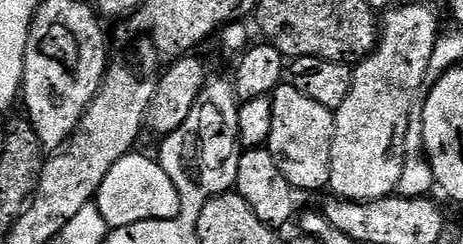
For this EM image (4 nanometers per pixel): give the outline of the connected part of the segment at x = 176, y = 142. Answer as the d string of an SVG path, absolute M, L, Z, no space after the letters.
M211 79L180 130L161 141L162 149L156 152L156 159L178 187L183 221L196 222L200 218L200 210L204 210L212 198L223 196L236 185L240 155L239 107L240 101L234 95L233 83L229 79Z

